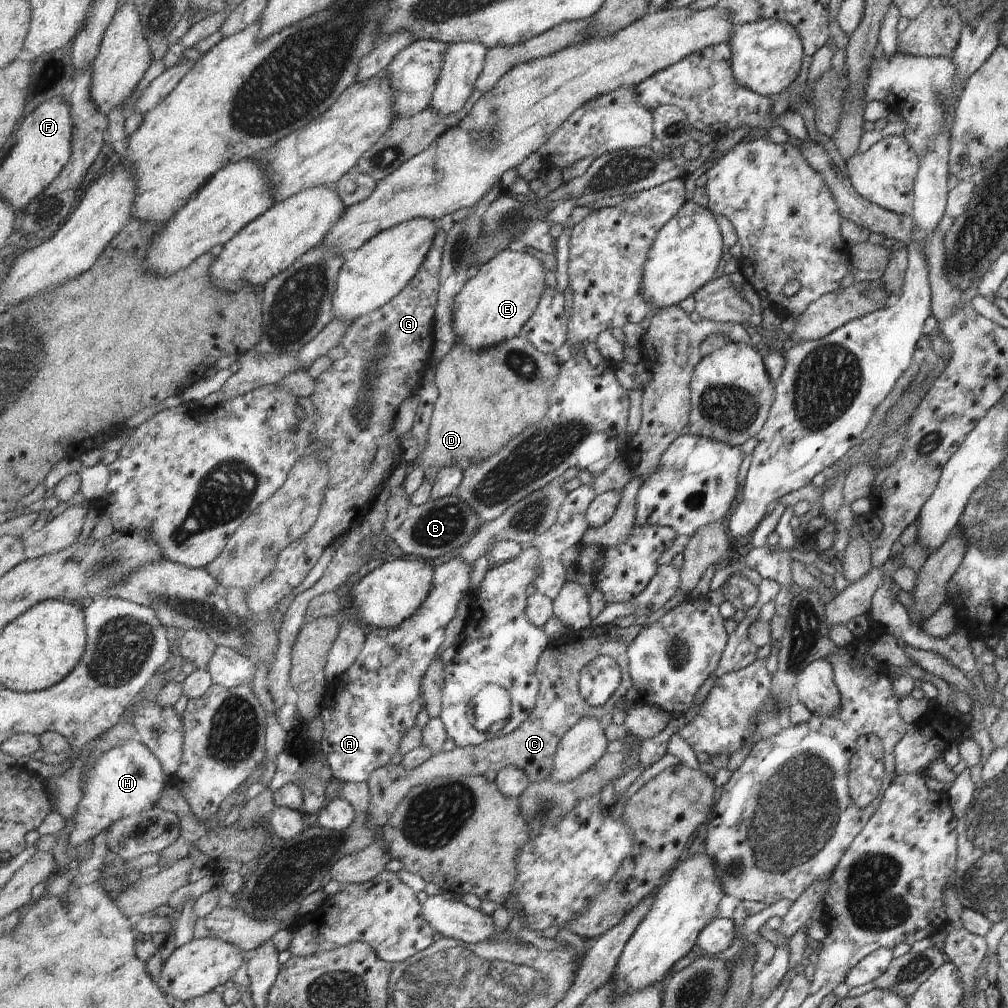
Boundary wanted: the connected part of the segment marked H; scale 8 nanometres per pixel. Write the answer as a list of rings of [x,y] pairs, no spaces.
[[[133,738],[102,754],[82,780],[83,798],[75,816],[74,828],[70,832],[73,851],[104,832],[110,824],[153,808],[165,790],[165,774],[161,762],[139,738]]]

